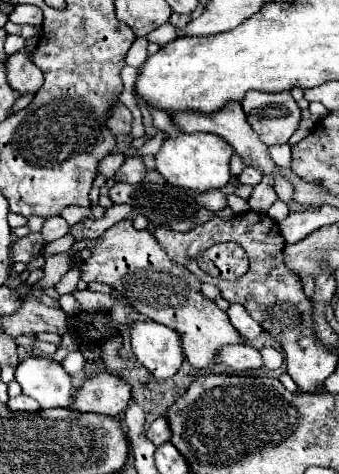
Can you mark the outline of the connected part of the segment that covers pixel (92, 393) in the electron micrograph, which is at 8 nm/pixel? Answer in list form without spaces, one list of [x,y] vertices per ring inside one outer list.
[[[97,373],[83,381],[81,389],[75,395],[73,409],[87,411],[87,413],[101,413],[117,417],[125,411],[131,399],[131,387],[123,383],[119,377],[109,373]]]

